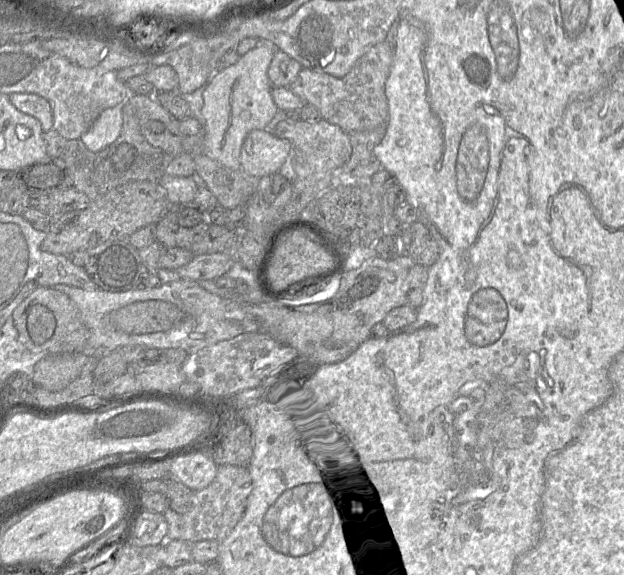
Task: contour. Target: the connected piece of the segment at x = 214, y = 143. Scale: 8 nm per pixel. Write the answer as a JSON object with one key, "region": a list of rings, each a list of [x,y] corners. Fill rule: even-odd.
{"region":[[[260,40],[255,48],[240,56],[235,64],[216,71],[205,85],[202,107],[203,152],[228,168],[241,168],[240,154],[246,136],[255,129],[268,128],[269,123],[279,111],[271,94],[272,85],[268,77],[268,69],[276,50],[279,49],[271,41]]]}

